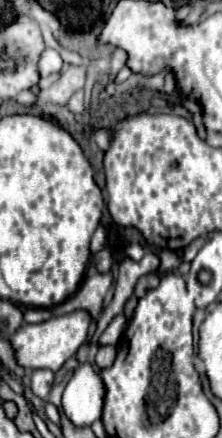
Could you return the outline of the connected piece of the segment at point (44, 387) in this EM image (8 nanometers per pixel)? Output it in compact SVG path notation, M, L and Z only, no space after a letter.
M34 370L32 380L30 380L30 390L38 398L44 400L52 390L52 382L54 382L54 372L52 370Z

